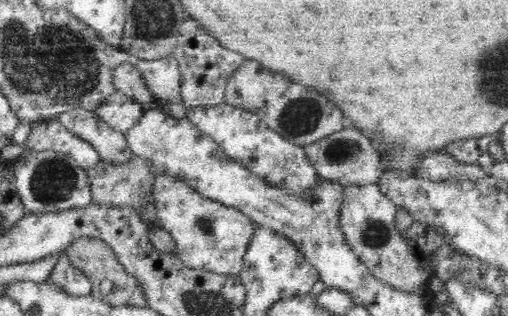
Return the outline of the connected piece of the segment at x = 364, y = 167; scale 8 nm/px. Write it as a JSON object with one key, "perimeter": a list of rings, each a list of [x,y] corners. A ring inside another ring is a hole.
{"perimeter":[[[348,125],[343,131],[321,139],[321,141],[305,145],[304,148],[316,173],[345,186],[353,185],[353,183],[359,185],[361,183],[378,183],[383,174],[384,167],[377,149],[363,133],[351,125]]]}

